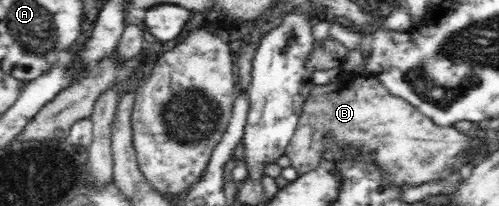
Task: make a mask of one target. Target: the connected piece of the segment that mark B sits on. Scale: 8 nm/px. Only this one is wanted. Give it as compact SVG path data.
M363 74L328 85L312 86L302 117L285 151L299 176L313 171L324 159L324 137L334 137L342 148L350 147L366 155L380 172L380 182L385 189L390 185L416 187L440 179L456 180L454 173L464 169L466 163L472 163L476 147L482 145L482 139L473 133L434 123L408 101L390 96L377 79Z

